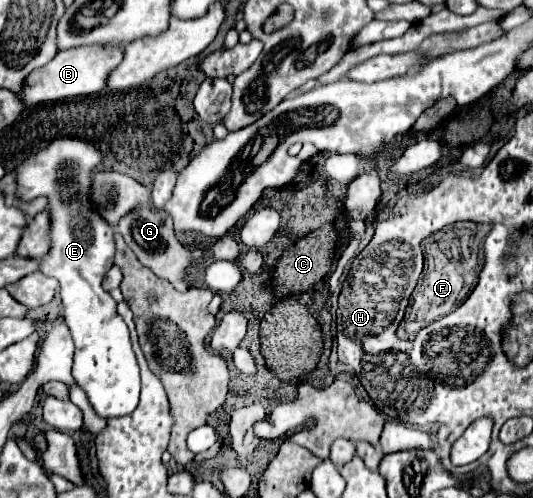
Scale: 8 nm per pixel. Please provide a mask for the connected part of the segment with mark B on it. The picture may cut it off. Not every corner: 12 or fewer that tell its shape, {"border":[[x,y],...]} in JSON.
{"border":[[72,48],[24,78],[28,104],[106,86],[122,48]]}

